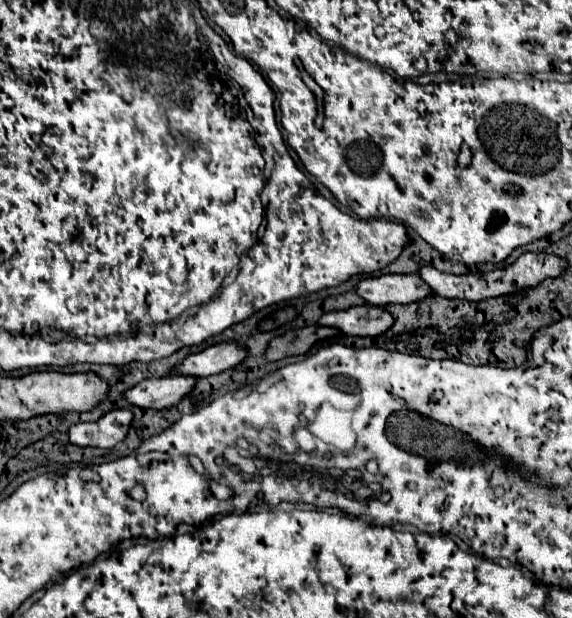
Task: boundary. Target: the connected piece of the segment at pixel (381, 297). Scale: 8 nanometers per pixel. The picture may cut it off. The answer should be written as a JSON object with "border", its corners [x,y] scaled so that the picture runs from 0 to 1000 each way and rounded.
{"border":[[[668,445],[633,451],[626,477],[650,494],[678,490],[720,490],[755,477],[755,468],[734,451],[734,445]]]}

